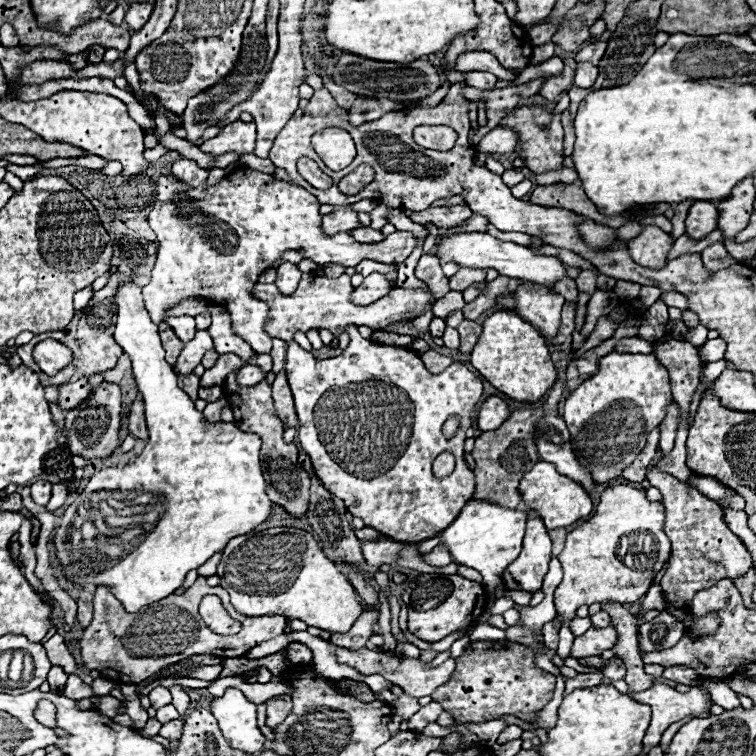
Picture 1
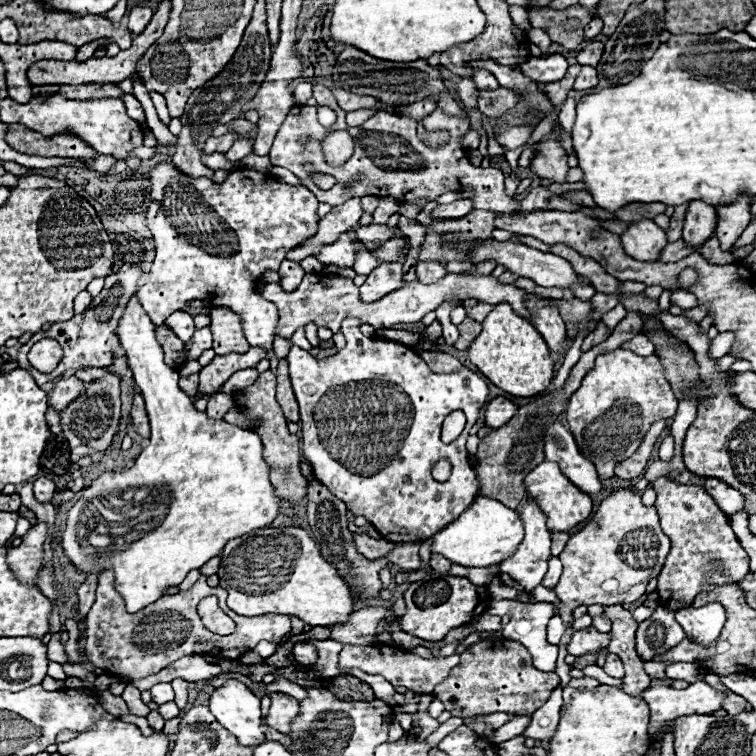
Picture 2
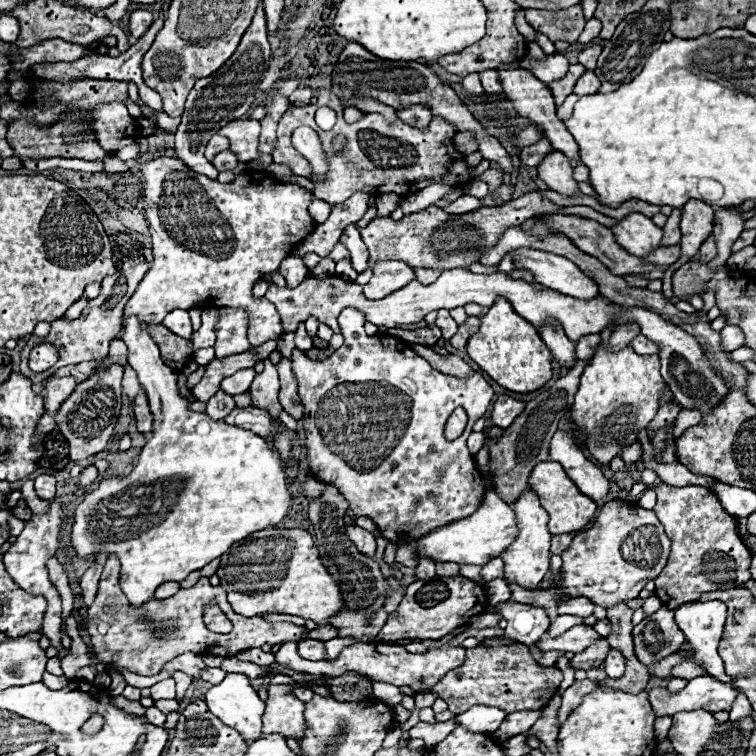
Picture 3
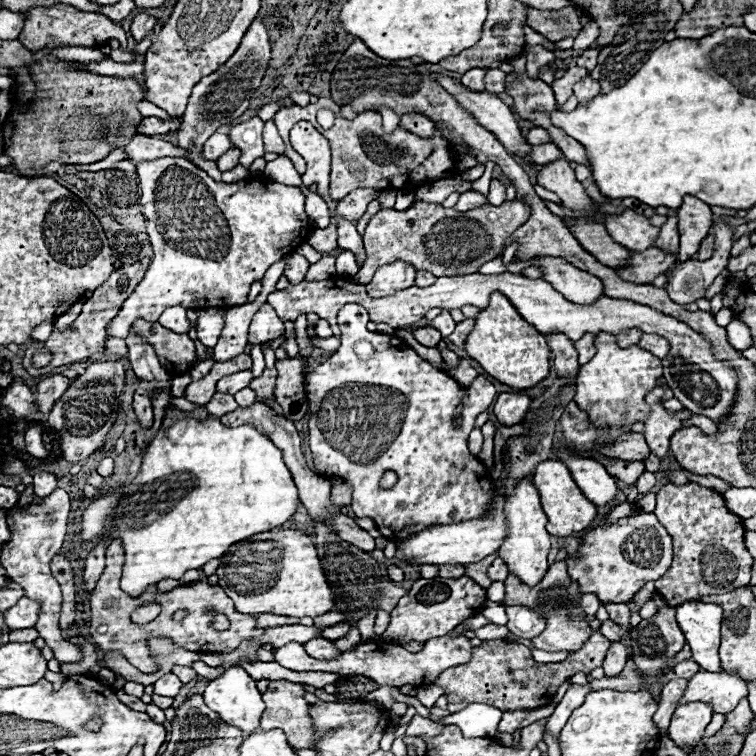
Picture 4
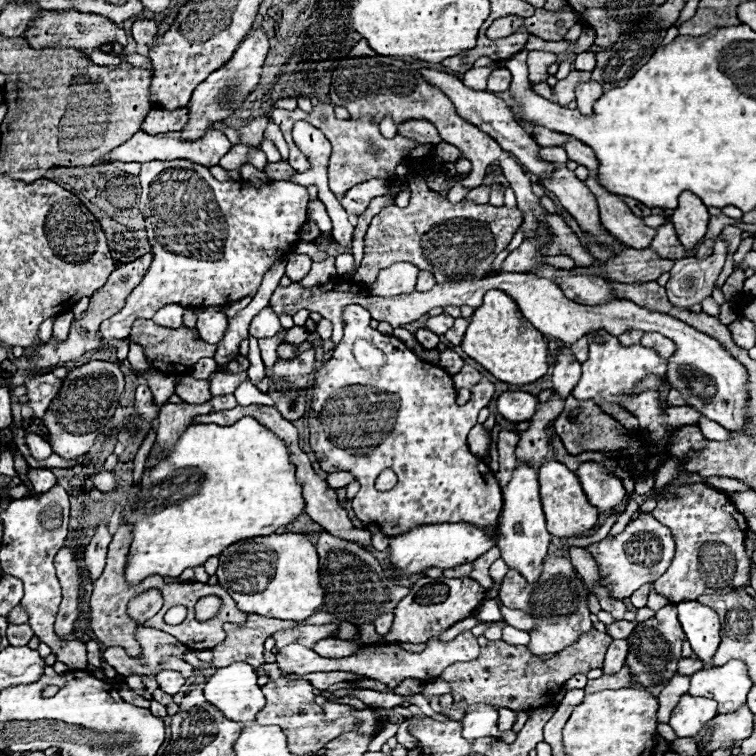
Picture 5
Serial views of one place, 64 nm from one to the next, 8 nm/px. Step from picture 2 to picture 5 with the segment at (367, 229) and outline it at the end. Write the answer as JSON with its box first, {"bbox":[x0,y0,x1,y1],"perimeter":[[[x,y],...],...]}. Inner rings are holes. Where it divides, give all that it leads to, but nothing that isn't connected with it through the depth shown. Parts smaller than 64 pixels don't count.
{"bbox":[354,178,524,284],"perimeter":[[[424,178],[410,180],[410,204],[406,208],[386,206],[376,214],[364,238],[364,260],[354,274],[360,284],[372,284],[380,270],[394,262],[412,262],[436,276],[436,282],[460,282],[488,276],[494,258],[510,244],[524,214],[516,208],[490,204],[450,204],[426,186]]]}

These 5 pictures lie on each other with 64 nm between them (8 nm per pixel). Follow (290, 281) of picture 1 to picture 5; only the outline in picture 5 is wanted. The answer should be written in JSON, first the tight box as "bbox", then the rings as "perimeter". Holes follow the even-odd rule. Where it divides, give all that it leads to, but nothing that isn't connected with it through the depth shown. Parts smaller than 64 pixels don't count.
{"bbox":[286,254,312,282],"perimeter":[[[290,254],[288,266],[286,266],[286,276],[292,282],[300,282],[310,272],[310,266],[312,266],[312,260],[306,254]]]}

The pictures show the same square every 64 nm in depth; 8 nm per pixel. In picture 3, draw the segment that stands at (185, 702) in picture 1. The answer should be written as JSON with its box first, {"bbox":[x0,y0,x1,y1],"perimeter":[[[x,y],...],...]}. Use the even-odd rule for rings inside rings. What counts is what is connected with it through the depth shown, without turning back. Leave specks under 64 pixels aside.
{"bbox":[174,672,192,702],"perimeter":[[[176,672],[174,678],[176,678],[176,700],[182,702],[182,698],[186,694],[186,688],[192,684],[192,678],[188,674],[184,674],[184,672]]]}

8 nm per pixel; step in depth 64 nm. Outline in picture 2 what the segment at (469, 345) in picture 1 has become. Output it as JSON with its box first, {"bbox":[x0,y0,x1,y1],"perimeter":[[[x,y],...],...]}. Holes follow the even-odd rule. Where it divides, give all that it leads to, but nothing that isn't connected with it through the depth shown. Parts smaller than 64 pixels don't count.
{"bbox":[454,318,482,350],"perimeter":[[[466,318],[462,324],[458,324],[458,330],[460,330],[460,338],[458,338],[458,342],[454,346],[458,350],[468,350],[470,342],[474,342],[474,338],[480,334],[482,328],[480,328],[480,322]]]}

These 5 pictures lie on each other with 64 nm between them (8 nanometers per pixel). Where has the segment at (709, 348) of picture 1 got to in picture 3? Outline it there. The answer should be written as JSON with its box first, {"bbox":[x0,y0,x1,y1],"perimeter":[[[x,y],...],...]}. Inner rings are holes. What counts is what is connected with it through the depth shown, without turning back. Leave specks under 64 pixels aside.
{"bbox":[720,326,744,352],"perimeter":[[[724,326],[720,330],[720,346],[722,346],[722,352],[732,352],[732,350],[740,348],[744,344],[742,340],[744,340],[744,334],[736,326]]]}

